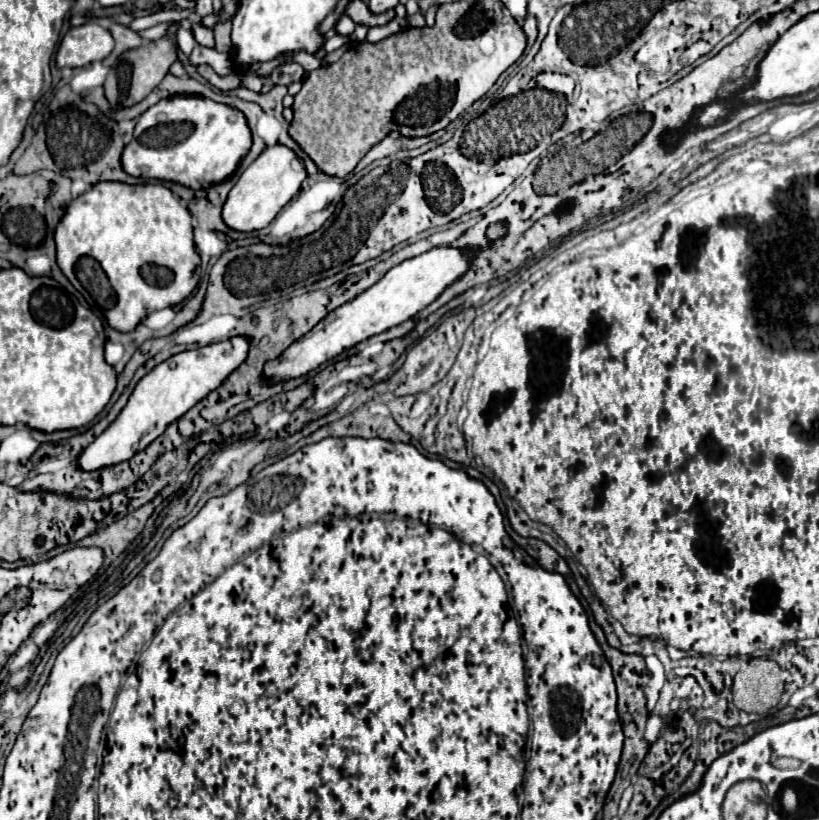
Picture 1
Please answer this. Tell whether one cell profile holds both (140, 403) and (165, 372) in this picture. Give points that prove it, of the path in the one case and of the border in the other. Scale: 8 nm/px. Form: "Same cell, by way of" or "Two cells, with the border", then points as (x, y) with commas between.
Same cell, by way of (153, 387)

